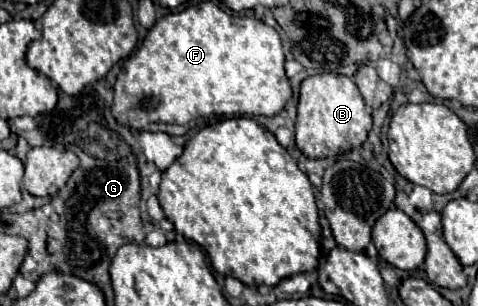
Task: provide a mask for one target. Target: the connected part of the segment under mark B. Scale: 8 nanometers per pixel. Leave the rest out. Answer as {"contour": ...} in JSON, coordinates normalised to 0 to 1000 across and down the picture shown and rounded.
{"contour":[[[657,245],[632,265],[619,382],[619,480],[644,520],[703,513],[753,480],[770,454],[778,382],[762,324],[732,252],[720,245]]]}

